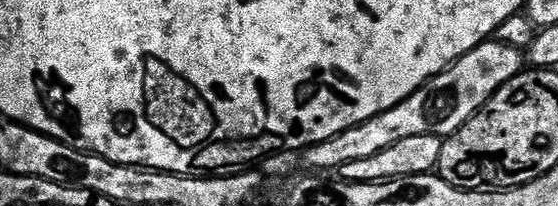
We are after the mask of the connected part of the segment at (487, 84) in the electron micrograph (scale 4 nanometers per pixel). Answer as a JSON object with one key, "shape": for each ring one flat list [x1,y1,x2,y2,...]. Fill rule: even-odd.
{"shape":[[498,41,480,43,458,63,454,63,442,75,436,75,399,105,371,117,371,121,363,121,327,141,305,148,300,152,299,159,303,166,313,170,310,172,336,172,343,165,351,165,351,161,363,161,366,157,375,157,375,153,383,153,383,149,395,145,395,141,404,141,406,137,454,135,463,125,467,125,467,121,477,116,478,111,504,83,521,74,521,59,523,63,522,52,516,47]]}

